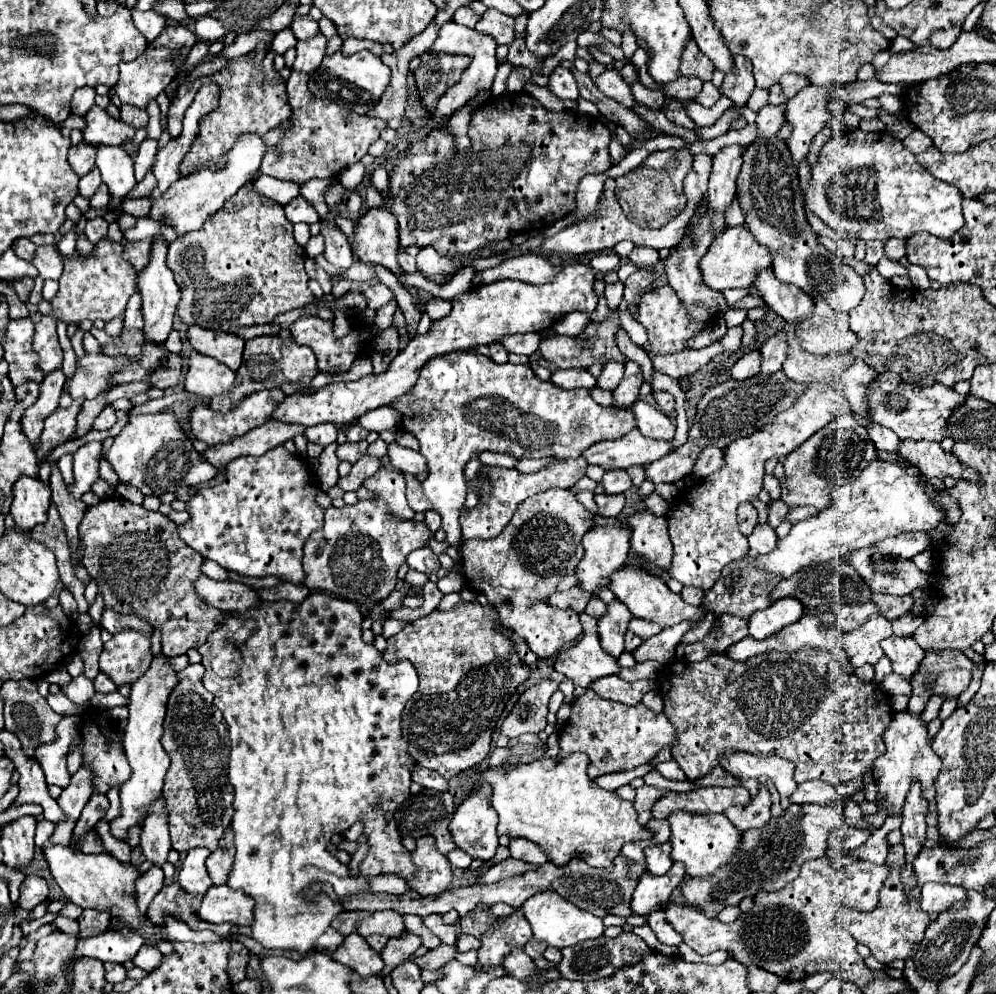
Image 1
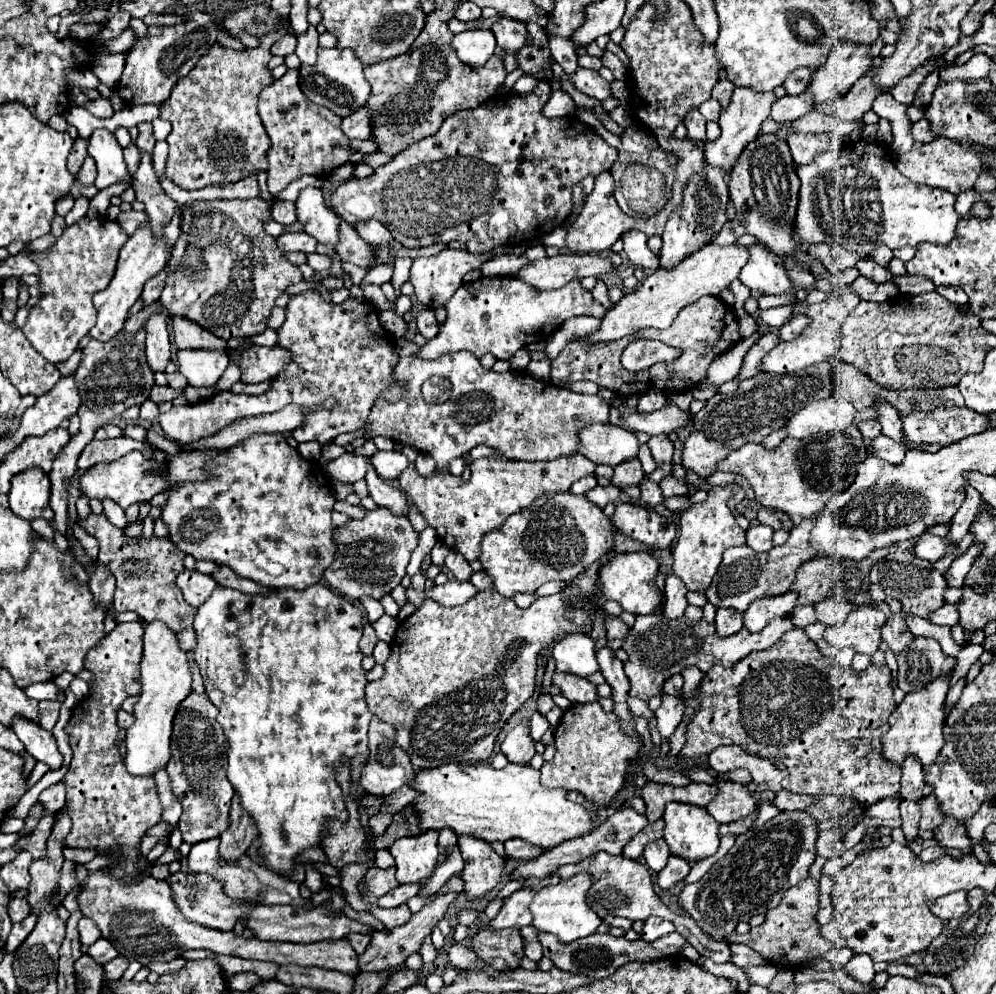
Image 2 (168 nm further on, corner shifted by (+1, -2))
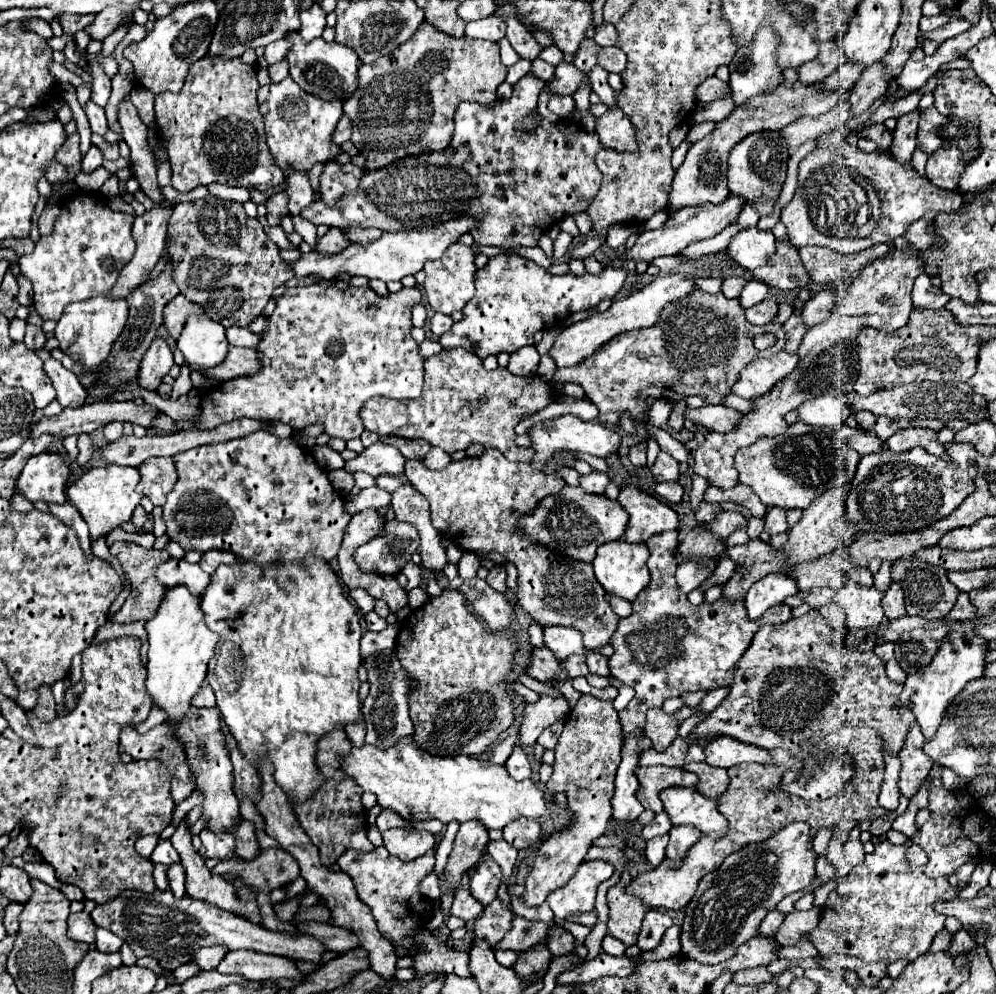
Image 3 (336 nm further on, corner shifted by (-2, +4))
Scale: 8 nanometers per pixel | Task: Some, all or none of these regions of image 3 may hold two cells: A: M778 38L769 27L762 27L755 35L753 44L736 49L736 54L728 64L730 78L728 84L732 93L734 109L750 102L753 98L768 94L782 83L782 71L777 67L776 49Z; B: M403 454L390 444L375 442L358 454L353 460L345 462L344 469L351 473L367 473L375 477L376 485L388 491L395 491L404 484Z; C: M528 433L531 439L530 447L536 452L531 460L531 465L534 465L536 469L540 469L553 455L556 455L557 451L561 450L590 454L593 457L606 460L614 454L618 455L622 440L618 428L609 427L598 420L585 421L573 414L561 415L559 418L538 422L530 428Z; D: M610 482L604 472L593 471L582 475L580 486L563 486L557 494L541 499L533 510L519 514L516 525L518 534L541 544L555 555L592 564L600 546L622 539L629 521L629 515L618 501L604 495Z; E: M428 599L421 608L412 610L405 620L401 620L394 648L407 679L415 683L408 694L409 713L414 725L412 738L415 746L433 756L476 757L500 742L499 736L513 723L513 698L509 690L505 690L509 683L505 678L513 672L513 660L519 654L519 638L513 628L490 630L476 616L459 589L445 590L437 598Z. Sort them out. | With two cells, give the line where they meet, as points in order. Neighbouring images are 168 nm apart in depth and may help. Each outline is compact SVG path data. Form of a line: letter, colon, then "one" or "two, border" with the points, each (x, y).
A: one
B: two, border (402, 476), (382, 474), (375, 477)
C: one
D: two, border (579, 487), (588, 492), (601, 493), (603, 495)
E: one

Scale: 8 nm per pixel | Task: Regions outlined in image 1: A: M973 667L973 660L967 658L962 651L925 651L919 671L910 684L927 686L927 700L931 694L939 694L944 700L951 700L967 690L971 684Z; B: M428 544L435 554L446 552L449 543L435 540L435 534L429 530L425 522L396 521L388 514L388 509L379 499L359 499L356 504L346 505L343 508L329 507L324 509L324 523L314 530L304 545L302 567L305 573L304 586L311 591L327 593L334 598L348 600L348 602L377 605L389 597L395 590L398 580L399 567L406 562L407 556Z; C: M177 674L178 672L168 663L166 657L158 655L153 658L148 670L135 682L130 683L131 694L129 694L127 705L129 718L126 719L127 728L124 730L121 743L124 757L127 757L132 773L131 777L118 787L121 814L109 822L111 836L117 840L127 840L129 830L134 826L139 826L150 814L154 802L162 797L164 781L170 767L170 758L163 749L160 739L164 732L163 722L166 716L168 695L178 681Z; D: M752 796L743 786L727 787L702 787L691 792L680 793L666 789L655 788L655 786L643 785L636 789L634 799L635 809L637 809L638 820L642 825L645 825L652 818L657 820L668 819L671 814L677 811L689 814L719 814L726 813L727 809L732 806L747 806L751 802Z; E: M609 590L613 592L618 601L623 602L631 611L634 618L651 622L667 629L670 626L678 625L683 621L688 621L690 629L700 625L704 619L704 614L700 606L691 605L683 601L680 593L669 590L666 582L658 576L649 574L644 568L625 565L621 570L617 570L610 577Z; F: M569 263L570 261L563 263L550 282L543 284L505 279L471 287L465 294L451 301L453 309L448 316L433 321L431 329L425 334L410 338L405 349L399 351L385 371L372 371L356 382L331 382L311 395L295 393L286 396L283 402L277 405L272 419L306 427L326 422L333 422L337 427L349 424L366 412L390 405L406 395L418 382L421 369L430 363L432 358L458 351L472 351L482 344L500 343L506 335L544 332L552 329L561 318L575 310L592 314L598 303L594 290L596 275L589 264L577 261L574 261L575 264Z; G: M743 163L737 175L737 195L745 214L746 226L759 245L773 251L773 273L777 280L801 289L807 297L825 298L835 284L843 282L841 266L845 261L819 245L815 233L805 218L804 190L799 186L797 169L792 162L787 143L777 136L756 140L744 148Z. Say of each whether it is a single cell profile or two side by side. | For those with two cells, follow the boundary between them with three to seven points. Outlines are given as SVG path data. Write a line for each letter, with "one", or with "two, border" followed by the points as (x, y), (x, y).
A: one
B: one
C: one
D: two, border (670, 792), (663, 795), (651, 807), (650, 812), (653, 817)
E: one
F: one
G: one

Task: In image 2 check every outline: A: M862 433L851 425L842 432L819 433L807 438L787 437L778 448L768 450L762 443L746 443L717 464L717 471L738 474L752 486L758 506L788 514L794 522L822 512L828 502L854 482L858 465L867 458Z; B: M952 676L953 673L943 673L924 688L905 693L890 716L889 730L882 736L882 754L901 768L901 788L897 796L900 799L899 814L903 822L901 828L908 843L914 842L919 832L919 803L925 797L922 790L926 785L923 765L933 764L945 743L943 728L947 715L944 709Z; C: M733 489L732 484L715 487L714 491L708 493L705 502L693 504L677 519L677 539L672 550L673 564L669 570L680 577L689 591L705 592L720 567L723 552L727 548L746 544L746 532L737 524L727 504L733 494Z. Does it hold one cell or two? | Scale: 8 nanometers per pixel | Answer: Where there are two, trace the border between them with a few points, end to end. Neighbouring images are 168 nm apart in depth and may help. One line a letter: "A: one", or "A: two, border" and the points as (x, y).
A: one
B: two, border (922, 765), (914, 755), (910, 754), (900, 766)
C: one

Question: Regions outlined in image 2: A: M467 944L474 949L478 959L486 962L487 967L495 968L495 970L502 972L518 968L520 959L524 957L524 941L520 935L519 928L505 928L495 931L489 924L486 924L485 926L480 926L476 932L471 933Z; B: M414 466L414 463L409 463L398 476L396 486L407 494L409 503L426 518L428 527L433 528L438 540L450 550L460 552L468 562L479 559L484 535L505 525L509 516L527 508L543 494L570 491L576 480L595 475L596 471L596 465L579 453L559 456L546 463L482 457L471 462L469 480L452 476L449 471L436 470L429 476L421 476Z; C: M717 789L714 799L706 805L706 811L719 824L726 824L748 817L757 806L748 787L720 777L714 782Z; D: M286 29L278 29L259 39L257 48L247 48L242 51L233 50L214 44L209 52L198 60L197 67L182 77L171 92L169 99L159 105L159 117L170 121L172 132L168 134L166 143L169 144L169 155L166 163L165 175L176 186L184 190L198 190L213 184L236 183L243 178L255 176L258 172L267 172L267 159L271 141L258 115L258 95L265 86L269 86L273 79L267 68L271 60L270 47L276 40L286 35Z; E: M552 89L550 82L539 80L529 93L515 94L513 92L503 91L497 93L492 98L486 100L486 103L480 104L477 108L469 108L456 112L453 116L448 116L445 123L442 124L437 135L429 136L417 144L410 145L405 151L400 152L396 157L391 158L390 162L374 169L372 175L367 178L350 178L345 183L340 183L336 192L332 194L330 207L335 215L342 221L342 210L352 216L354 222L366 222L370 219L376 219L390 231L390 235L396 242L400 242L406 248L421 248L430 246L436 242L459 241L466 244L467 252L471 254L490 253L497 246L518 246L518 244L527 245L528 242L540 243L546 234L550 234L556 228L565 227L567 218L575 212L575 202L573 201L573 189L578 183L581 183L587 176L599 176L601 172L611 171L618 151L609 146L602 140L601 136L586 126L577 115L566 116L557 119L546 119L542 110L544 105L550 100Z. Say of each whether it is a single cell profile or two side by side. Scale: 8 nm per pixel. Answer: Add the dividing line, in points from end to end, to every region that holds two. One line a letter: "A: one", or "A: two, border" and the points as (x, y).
A: one
B: one
C: one
D: one
E: one

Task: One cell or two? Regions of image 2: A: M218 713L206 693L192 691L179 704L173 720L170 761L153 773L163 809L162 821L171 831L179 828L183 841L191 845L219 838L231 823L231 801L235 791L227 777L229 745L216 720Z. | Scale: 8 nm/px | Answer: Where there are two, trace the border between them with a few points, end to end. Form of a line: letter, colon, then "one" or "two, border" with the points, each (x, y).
A: two, border (165, 767), (173, 794), (182, 808), (177, 827)

